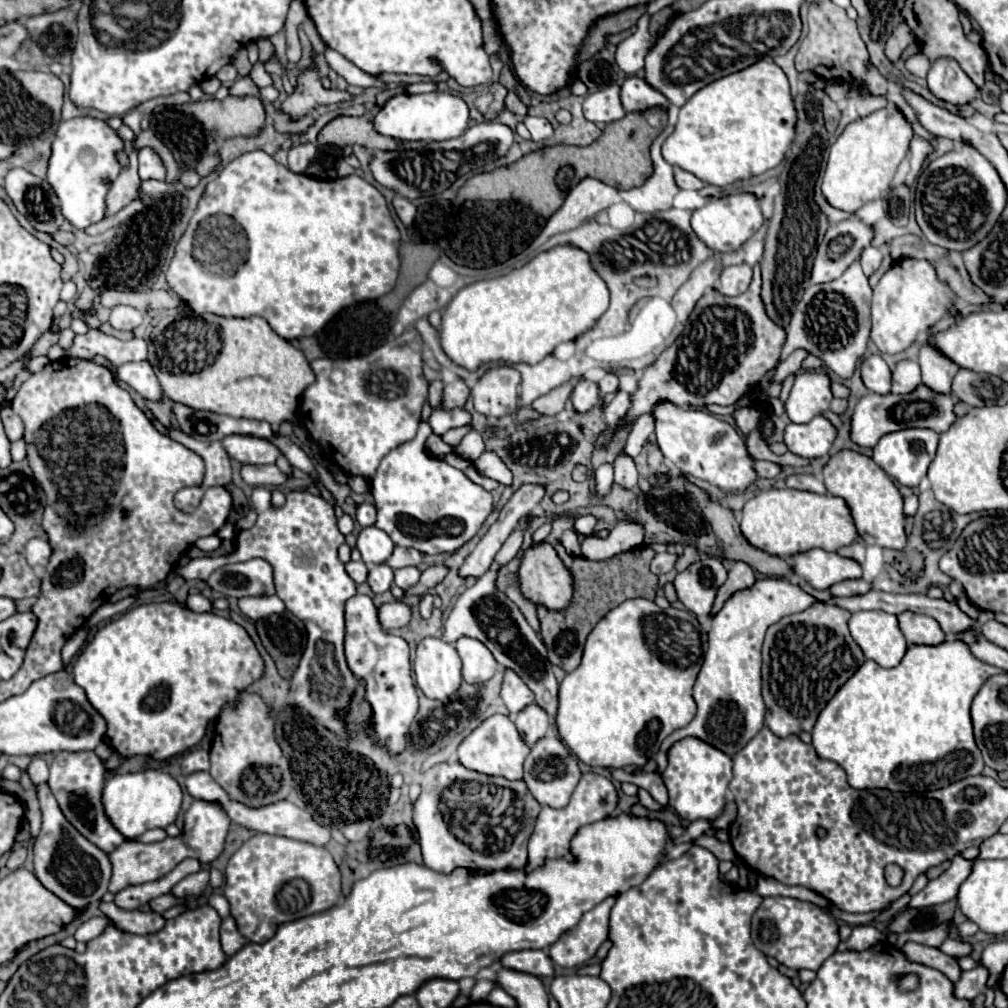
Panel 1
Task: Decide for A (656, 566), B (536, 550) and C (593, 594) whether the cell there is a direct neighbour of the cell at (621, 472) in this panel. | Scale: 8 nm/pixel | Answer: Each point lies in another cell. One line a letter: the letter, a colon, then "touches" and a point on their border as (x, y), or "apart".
A: apart
B: apart
C: apart

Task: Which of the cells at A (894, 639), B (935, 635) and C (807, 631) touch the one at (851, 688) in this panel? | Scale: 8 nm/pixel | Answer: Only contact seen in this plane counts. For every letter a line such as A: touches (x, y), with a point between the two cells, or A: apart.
A: touches (888, 667)
B: touches (926, 643)
C: touches (835, 692)

